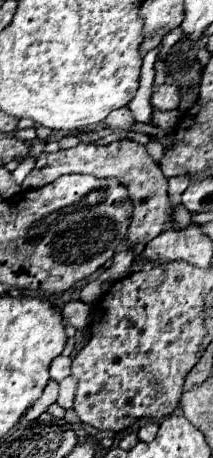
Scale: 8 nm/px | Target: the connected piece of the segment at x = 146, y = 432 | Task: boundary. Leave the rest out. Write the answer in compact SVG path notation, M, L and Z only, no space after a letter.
M149 422L149 424L145 424L143 428L139 428L139 430L137 430L137 436L139 436L139 440L141 440L141 442L151 442L151 440L155 440L157 430L159 430L159 424Z

